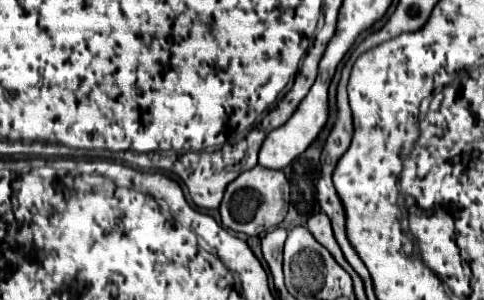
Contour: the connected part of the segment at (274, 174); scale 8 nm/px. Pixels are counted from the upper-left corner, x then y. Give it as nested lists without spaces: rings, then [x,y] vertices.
[[[257,165],[249,171],[243,171],[225,189],[225,197],[219,207],[223,225],[245,235],[259,235],[263,229],[279,225],[287,213],[287,191],[287,177],[279,169],[267,169],[263,165]]]

